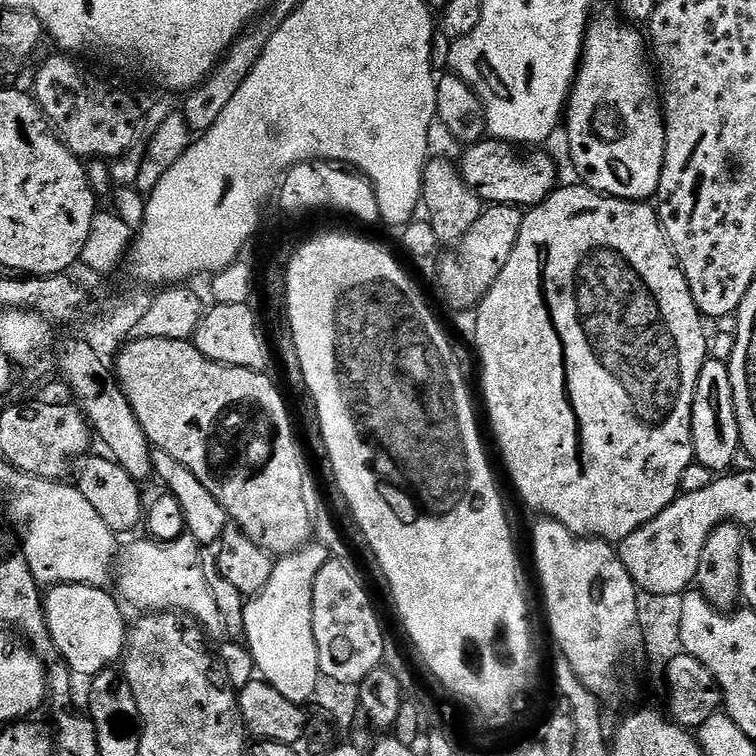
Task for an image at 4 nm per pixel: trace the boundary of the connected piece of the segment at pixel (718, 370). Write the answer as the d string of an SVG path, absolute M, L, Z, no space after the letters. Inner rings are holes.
M709 358L702 366L702 374L698 374L698 386L694 394L692 407L692 455L695 463L709 468L714 474L724 474L736 460L736 451L741 451L742 437L738 426L738 414L734 406L734 386L730 386L730 370L723 359Z

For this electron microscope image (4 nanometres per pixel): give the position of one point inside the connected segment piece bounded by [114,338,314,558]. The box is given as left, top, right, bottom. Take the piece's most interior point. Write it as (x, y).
(176, 393)

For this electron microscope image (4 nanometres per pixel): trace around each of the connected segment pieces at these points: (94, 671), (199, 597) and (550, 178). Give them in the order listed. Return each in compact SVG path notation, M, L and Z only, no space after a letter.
M57 584L49 587L43 597L50 638L60 651L61 660L77 677L91 678L105 672L123 657L128 647L129 625L124 625L117 597L108 591L107 587L95 588L89 584Z
M190 534L179 536L169 544L147 543L134 545L120 568L119 595L122 600L124 595L123 603L141 608L139 611L144 614L174 612L186 615L195 620L213 641L223 641L224 612L220 609L219 598L208 585L208 576L200 561L201 545Z
M485 139L479 144L470 144L463 149L464 157L458 160L460 177L489 205L506 204L510 208L531 210L558 187L556 164L548 156L536 156L527 160L523 151L517 150L504 140Z

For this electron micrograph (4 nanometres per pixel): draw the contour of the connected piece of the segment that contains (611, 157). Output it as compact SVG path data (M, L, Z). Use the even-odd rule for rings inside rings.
M604 12L593 15L588 33L584 35L584 53L576 83L572 85L566 105L566 128L568 124L568 156L576 167L581 181L593 192L613 196L619 200L648 202L653 199L662 178L662 166L666 154L666 134L662 96L650 59L650 48L645 37L635 32L619 15Z

